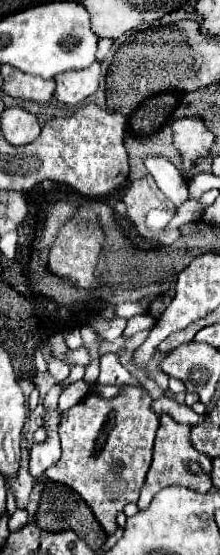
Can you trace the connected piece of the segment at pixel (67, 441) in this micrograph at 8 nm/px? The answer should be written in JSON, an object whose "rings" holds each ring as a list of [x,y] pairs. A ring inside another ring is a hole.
{"rings":[[[127,385],[127,389],[117,395],[111,401],[101,401],[107,403],[109,411],[115,411],[115,423],[113,429],[107,435],[107,441],[103,447],[95,447],[95,441],[99,439],[99,431],[105,425],[105,417],[101,415],[97,419],[97,397],[95,395],[87,395],[83,401],[79,401],[75,407],[71,407],[59,425],[59,439],[61,439],[61,459],[55,463],[55,467],[49,467],[45,471],[45,475],[51,481],[59,481],[67,487],[71,487],[73,491],[77,491],[85,503],[91,507],[93,515],[97,517],[97,521],[101,523],[101,527],[105,529],[107,535],[115,533],[117,523],[115,517],[119,511],[123,511],[123,507],[127,503],[135,503],[139,499],[139,491],[143,487],[143,481],[147,477],[149,465],[151,465],[151,453],[153,453],[153,441],[155,441],[155,431],[159,429],[159,417],[153,413],[151,409],[151,395],[139,387]]]}

